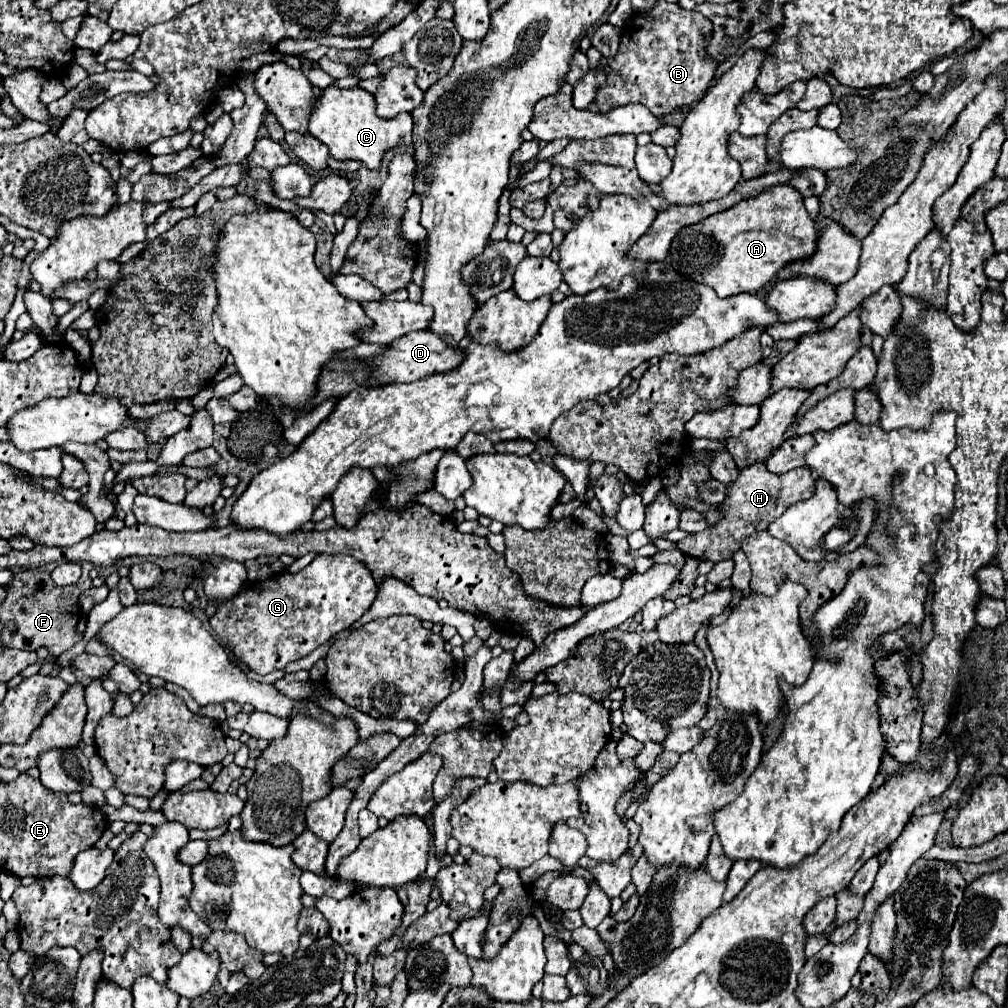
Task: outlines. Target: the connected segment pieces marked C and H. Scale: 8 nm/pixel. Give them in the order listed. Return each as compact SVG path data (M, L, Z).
M327 87L317 99L313 113L309 117L309 135L319 139L329 147L335 159L357 159L369 169L379 169L381 157L387 149L397 145L411 145L413 119L409 113L399 113L393 119L381 119L375 113L375 101L363 87L335 89Z
M757 463L749 469L745 469L737 477L737 481L727 485L727 497L719 509L721 521L707 527L701 533L693 533L693 535L677 541L677 549L687 557L695 557L701 561L705 559L711 563L731 559L739 551L741 541L747 535L751 535L755 531L767 531L767 527L777 517L781 517L793 503L809 499L813 495L813 489L815 489L815 481L807 467L793 469L785 475L773 475L765 469L765 463Z

